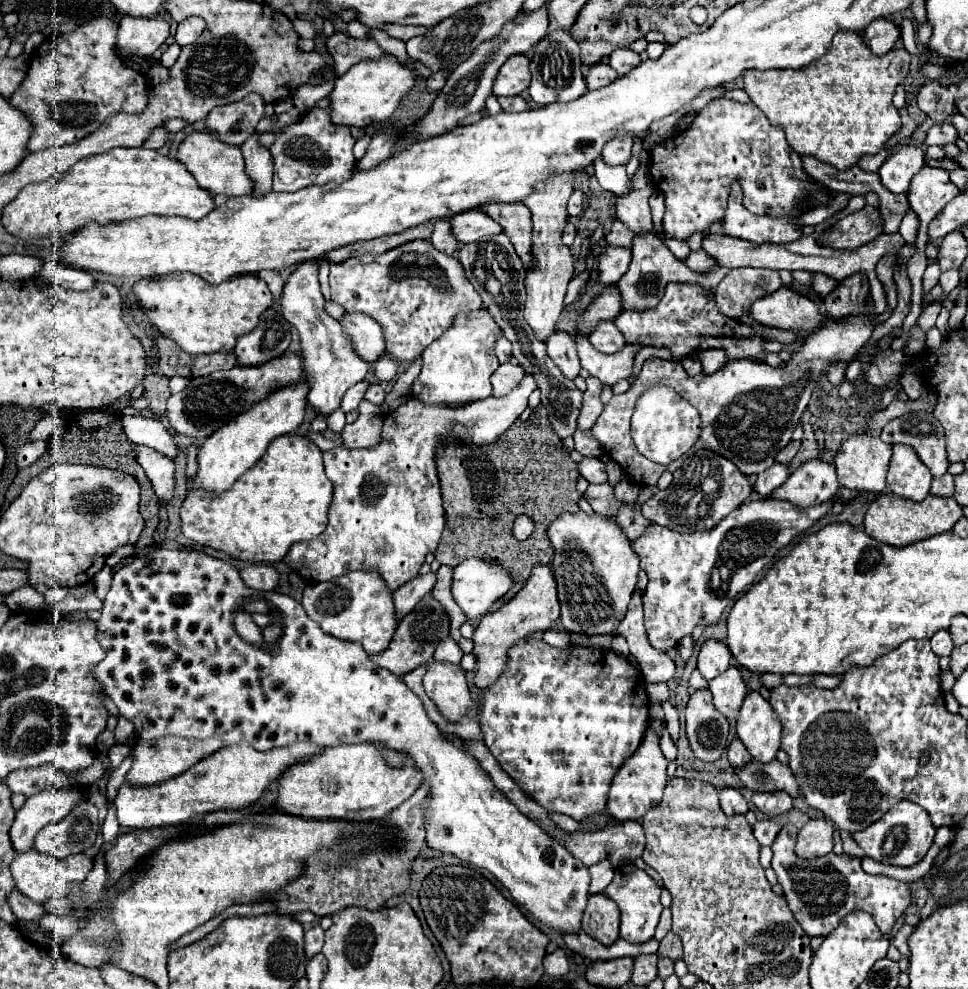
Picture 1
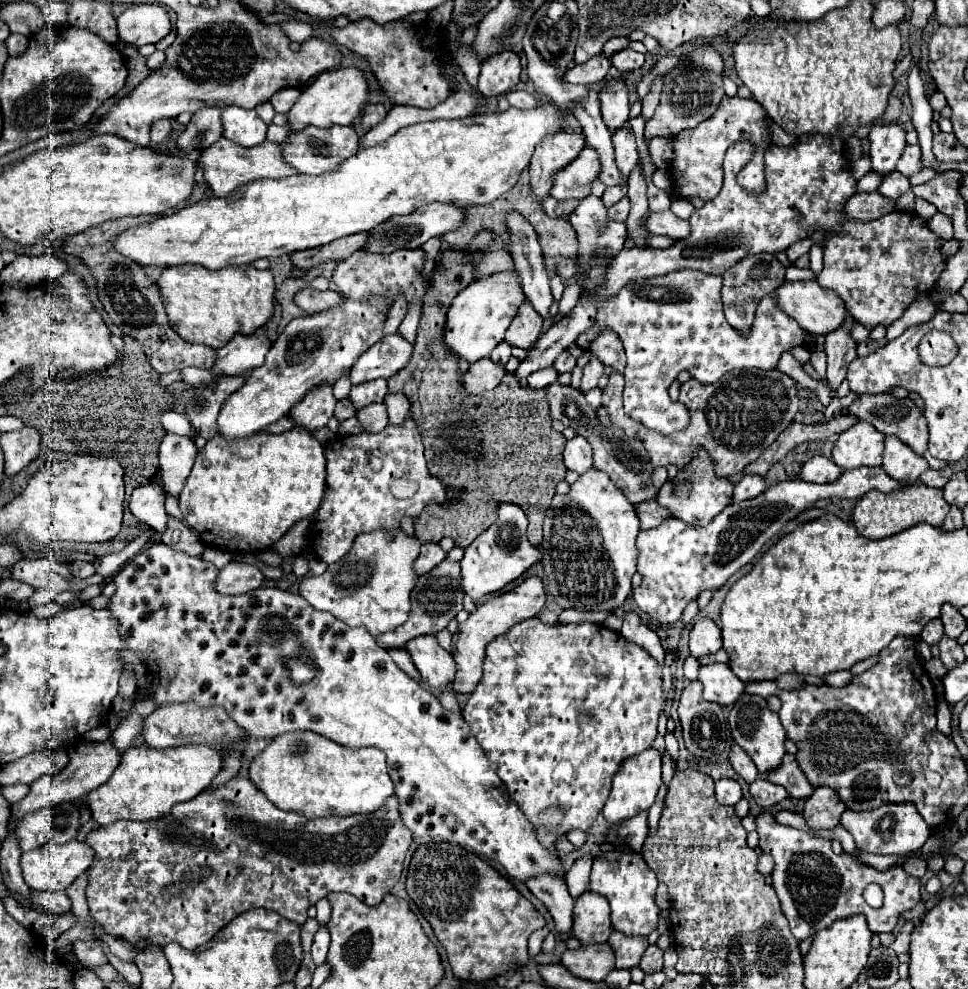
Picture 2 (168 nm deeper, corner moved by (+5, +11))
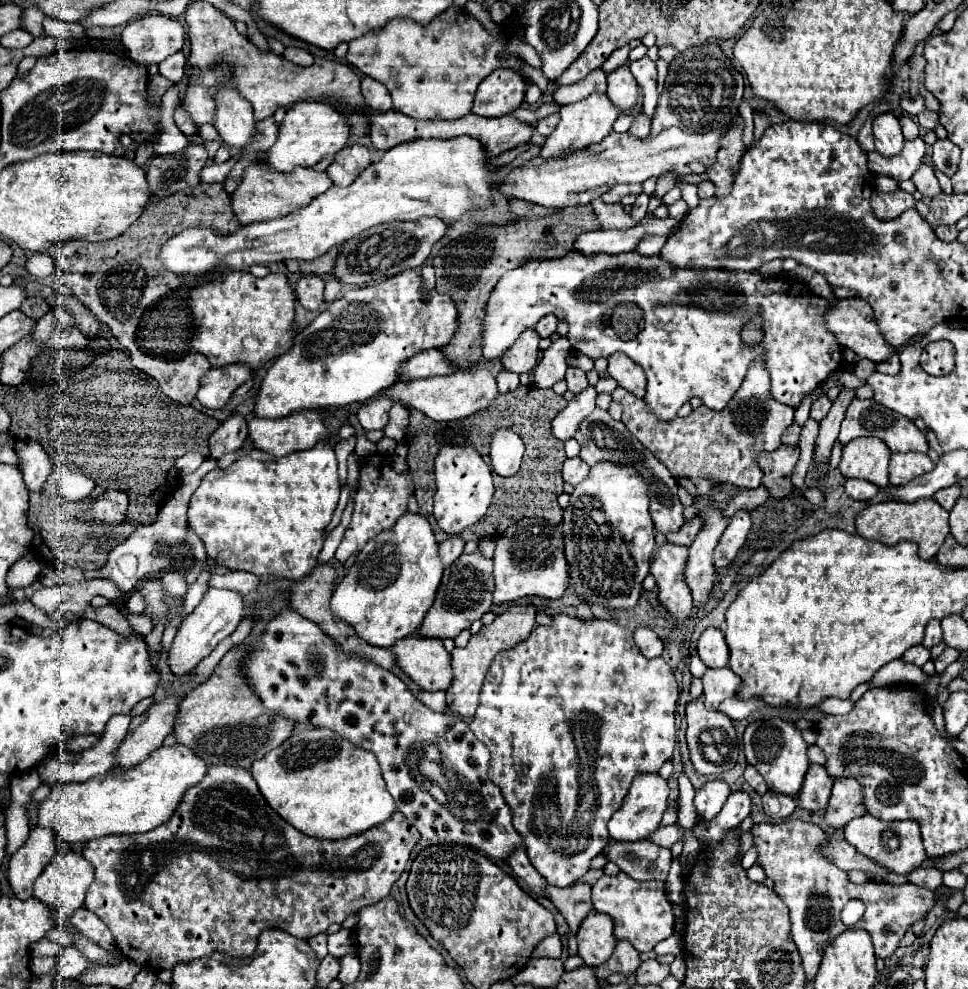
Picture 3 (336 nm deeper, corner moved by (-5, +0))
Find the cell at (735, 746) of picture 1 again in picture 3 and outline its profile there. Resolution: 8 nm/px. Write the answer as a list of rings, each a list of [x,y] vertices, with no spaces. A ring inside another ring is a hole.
[[[746,766],[746,772],[744,772],[744,778],[746,778],[746,782],[758,792],[758,794],[764,794],[766,790],[768,790],[768,786],[766,786],[766,782],[764,782],[764,778],[752,768],[752,766]]]

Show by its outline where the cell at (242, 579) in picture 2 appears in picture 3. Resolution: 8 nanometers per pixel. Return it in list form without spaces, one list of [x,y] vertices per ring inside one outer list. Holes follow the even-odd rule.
[[[210,588],[204,594],[202,602],[184,620],[184,624],[174,636],[174,642],[170,648],[170,660],[168,660],[170,670],[176,676],[184,676],[190,670],[194,670],[202,658],[206,658],[226,636],[230,636],[238,628],[242,614],[244,614],[244,594],[228,588]]]

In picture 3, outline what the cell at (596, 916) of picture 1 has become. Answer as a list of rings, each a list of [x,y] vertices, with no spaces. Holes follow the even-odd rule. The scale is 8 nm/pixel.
[[[590,912],[578,930],[578,954],[586,966],[604,964],[616,948],[614,920],[600,912]]]

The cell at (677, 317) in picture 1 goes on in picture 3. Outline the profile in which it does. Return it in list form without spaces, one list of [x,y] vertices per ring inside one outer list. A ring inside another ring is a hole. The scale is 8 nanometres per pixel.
[[[572,250],[568,256],[558,260],[530,260],[500,278],[490,294],[482,320],[482,358],[492,362],[500,360],[522,330],[536,326],[544,314],[552,312],[558,320],[568,320],[568,338],[574,350],[590,356],[592,360],[608,358],[620,350],[642,366],[648,380],[644,402],[660,420],[674,420],[678,408],[692,396],[700,398],[708,408],[724,408],[740,388],[750,364],[758,356],[766,356],[772,396],[796,408],[802,396],[834,374],[834,370],[842,368],[842,346],[838,346],[836,338],[824,328],[820,318],[826,304],[828,302],[814,296],[806,284],[788,276],[762,278],[758,272],[674,268],[672,264],[660,260],[660,256],[640,256],[634,250],[622,254],[582,254]],[[758,308],[764,314],[766,338],[762,348],[752,350],[740,342],[738,330],[758,312]]]

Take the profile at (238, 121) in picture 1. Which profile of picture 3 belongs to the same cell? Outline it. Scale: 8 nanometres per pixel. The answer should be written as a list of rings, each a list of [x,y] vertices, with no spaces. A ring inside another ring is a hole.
[[[190,144],[182,152],[168,156],[154,156],[148,166],[148,184],[158,198],[192,188],[200,182],[200,170],[206,160],[204,144]]]

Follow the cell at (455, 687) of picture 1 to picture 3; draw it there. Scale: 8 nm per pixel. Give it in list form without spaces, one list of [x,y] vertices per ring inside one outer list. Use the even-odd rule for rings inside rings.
[[[406,636],[400,644],[392,646],[398,666],[426,692],[448,690],[452,684],[450,654],[444,650],[442,640]]]

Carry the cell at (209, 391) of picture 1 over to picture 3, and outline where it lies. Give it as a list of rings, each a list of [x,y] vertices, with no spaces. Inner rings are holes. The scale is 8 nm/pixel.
[[[238,412],[228,414],[228,418],[210,434],[210,456],[220,458],[226,452],[232,452],[242,446],[248,438],[248,424],[246,418]]]

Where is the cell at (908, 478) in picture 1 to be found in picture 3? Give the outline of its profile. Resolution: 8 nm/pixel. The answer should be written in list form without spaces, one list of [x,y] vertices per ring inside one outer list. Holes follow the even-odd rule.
[[[894,452],[890,456],[890,484],[904,486],[916,476],[922,476],[934,468],[934,462],[928,458],[928,454],[920,452]]]

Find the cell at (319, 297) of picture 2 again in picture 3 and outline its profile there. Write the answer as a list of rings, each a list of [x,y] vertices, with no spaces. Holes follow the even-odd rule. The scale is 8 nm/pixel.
[[[302,276],[296,284],[296,296],[306,310],[318,310],[324,304],[324,286],[320,276]]]

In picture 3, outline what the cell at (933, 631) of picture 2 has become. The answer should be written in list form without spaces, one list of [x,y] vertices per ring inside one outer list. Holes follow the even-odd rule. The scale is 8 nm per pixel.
[[[930,620],[926,630],[924,630],[924,646],[930,650],[934,648],[936,644],[940,644],[944,638],[942,638],[942,626],[940,626],[940,620]]]

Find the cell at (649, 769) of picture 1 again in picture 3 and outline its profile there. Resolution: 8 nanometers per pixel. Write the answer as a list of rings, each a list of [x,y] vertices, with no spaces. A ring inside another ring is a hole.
[[[644,772],[644,774],[636,776],[636,780],[630,786],[628,796],[624,798],[622,806],[618,808],[618,812],[612,816],[612,820],[608,824],[610,838],[614,838],[614,840],[630,840],[630,842],[648,838],[662,822],[662,816],[664,816],[666,804],[668,804],[668,796],[670,796],[668,782],[660,774]]]

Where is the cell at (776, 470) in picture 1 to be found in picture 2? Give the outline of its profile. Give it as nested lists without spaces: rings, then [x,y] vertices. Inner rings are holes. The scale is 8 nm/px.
[[[746,475],[746,477],[742,477],[740,483],[734,485],[732,503],[734,501],[746,501],[750,497],[758,497],[758,493],[762,493],[762,491],[764,491],[764,477]]]

